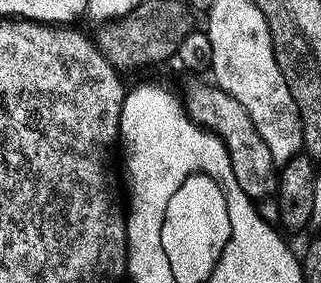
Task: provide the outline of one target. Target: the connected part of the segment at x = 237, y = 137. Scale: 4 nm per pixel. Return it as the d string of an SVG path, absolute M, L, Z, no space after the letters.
M192 82L182 91L182 101L187 107L188 116L224 142L234 177L242 191L253 200L264 198L268 193L269 197L278 186L278 163L270 156L270 148L266 148L262 136L258 136L258 128L254 128L246 108L242 108L234 96L208 82Z

